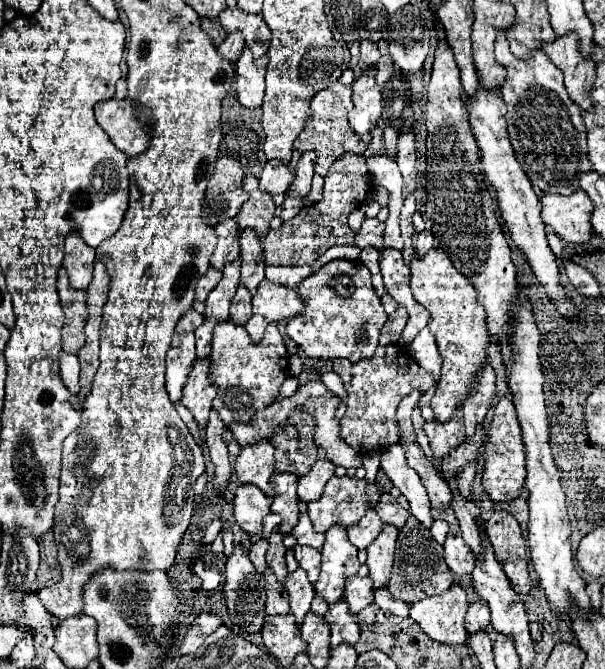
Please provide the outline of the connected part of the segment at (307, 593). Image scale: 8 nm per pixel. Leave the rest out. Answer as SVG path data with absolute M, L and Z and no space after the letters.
M297 568L295 572L289 574L289 578L285 582L285 590L289 594L291 614L295 616L295 622L301 624L303 622L303 616L311 608L311 600L315 598L313 584L307 580L307 574L301 568Z

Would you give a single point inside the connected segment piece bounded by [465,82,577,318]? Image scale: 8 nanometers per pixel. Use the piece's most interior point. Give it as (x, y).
(519, 205)

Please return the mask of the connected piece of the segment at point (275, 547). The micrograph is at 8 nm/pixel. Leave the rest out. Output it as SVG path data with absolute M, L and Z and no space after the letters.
M275 528L269 536L269 550L267 550L267 566L275 572L277 580L283 584L287 578L287 566L285 566L285 544L283 544L283 534L279 528Z

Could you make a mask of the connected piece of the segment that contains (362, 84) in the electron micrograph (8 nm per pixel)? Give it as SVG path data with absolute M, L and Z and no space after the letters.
M371 70L353 82L353 104L355 108L349 112L349 124L369 146L371 132L377 128L377 120L383 112L383 96Z

